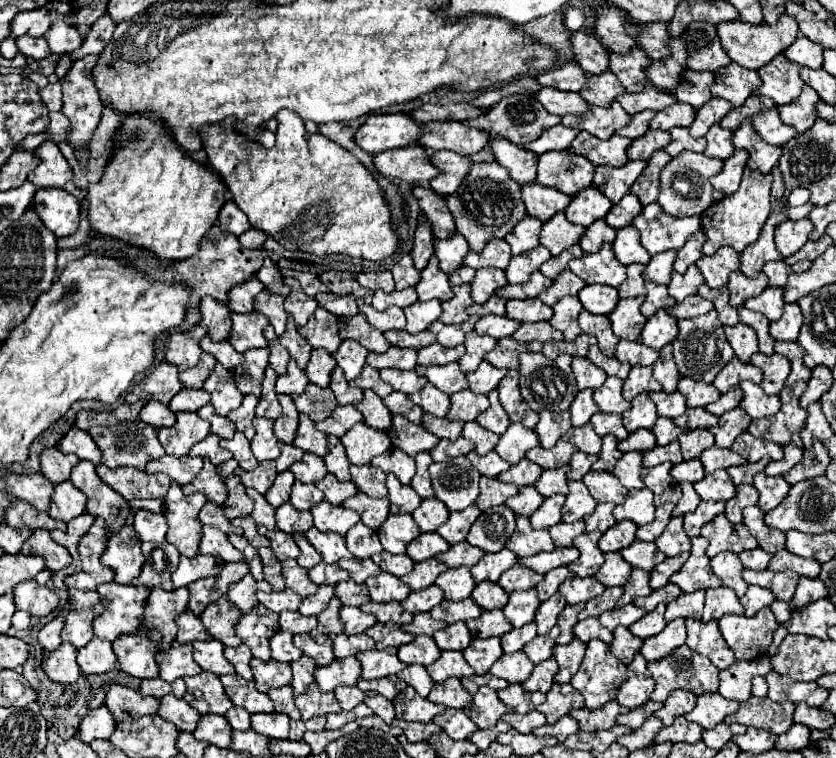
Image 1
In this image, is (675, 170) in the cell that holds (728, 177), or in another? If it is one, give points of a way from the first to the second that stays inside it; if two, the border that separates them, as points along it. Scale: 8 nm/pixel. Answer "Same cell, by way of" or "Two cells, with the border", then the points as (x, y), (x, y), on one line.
Two cells, with the border (714, 203), (712, 199), (713, 187), (710, 179), (713, 176), (715, 176), (715, 174), (719, 174), (719, 172), (721, 172), (724, 166), (724, 161)

